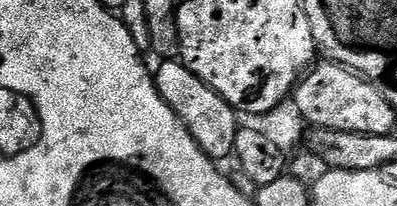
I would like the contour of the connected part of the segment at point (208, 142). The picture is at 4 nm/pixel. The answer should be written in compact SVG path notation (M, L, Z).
M165 58L160 61L161 65L155 68L155 83L163 102L171 106L171 110L187 126L191 138L197 145L209 155L210 160L222 162L221 160L230 159L235 150L235 138L239 127L239 113L237 109L211 90L203 78L191 74L187 66L177 58Z

